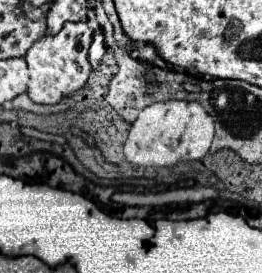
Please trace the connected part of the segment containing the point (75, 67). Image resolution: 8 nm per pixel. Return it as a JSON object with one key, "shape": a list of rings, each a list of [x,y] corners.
{"shape":[[[78,21],[78,23],[64,23],[58,35],[44,35],[38,39],[30,51],[22,57],[28,67],[28,87],[24,93],[42,105],[60,103],[64,97],[70,97],[78,89],[84,87],[92,67],[88,63],[88,47],[92,43],[92,29]]]}

